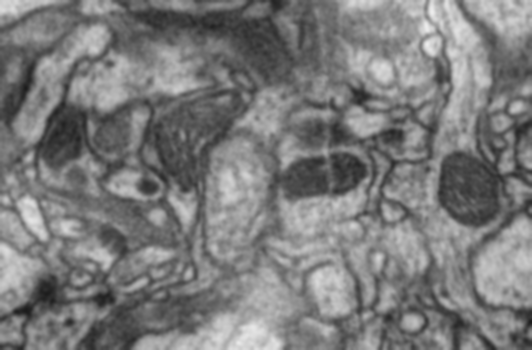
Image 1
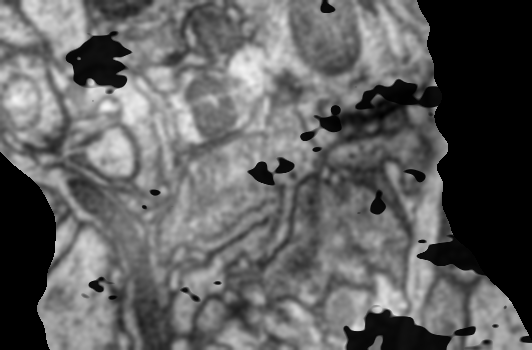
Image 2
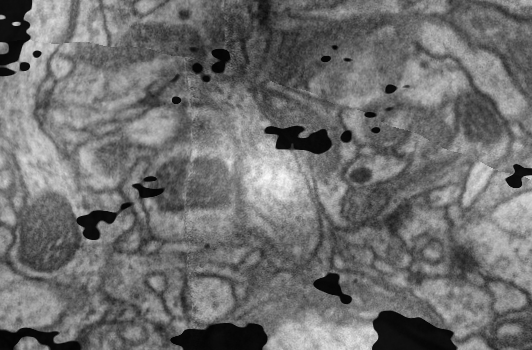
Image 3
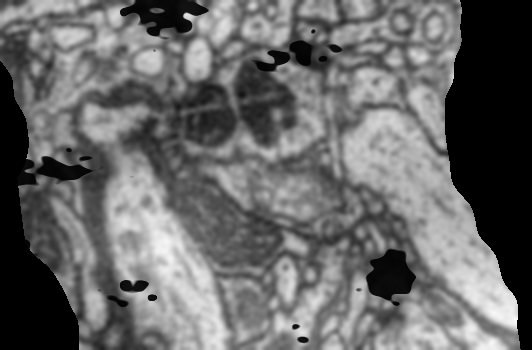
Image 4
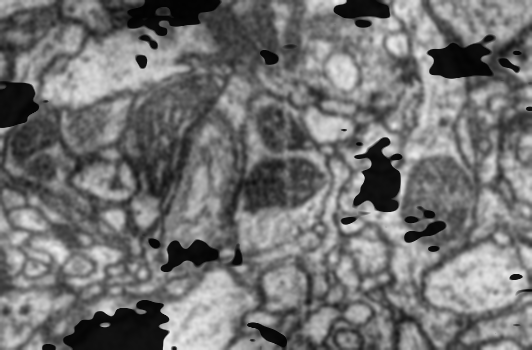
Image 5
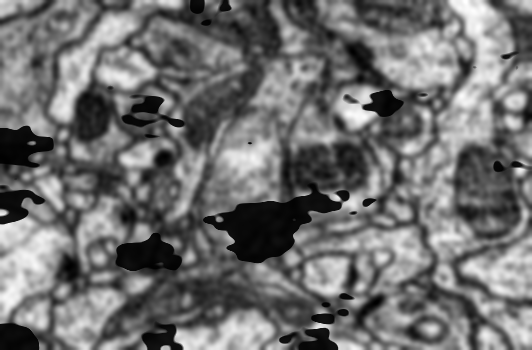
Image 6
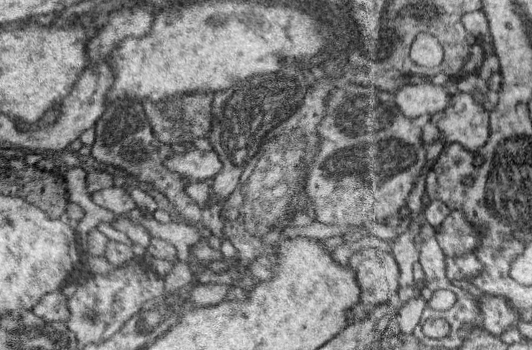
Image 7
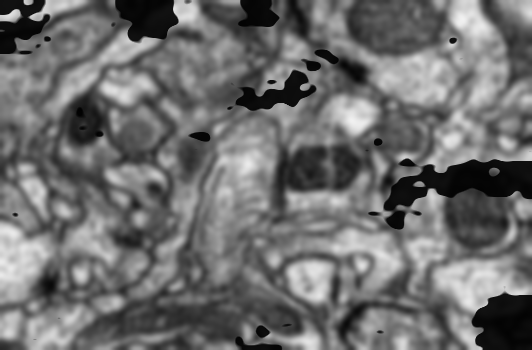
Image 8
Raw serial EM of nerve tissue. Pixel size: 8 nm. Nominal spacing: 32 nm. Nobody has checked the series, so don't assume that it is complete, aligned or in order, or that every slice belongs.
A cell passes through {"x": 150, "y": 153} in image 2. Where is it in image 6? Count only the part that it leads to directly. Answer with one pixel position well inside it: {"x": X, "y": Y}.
{"x": 412, "y": 258}

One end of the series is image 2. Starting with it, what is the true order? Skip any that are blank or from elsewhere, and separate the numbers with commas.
2, 8, 6, 3, 1, 5, 7, 4

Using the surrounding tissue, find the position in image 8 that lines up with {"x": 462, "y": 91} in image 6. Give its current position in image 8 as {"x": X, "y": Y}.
{"x": 458, "y": 110}

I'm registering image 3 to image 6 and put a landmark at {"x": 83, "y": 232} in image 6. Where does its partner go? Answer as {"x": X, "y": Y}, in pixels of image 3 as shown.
{"x": 441, "y": 228}

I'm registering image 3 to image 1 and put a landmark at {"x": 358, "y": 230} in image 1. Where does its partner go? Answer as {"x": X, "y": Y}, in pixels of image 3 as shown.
{"x": 163, "y": 254}

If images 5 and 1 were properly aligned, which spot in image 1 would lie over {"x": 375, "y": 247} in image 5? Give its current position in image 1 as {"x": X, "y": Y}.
{"x": 419, "y": 237}

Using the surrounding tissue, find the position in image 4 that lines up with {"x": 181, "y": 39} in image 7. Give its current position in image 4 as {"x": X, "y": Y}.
{"x": 165, "y": 301}

